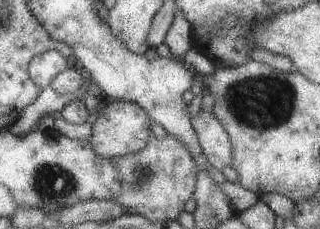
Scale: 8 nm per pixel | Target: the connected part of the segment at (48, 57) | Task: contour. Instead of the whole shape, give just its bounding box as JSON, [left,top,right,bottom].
[30,51,71,89]

